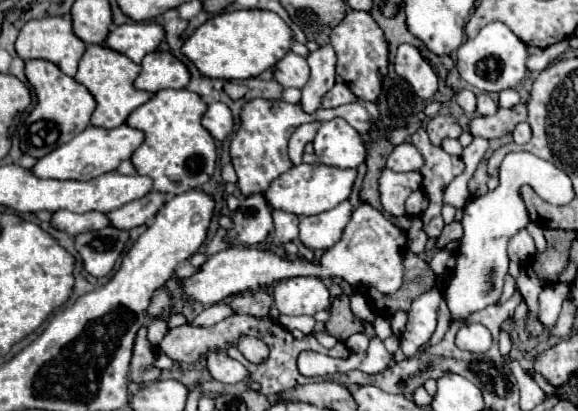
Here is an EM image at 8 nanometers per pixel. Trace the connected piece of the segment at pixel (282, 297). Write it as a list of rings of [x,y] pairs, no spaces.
[[[298,276],[276,284],[274,304],[280,310],[280,314],[314,316],[316,312],[326,310],[330,306],[330,294],[320,278]]]

